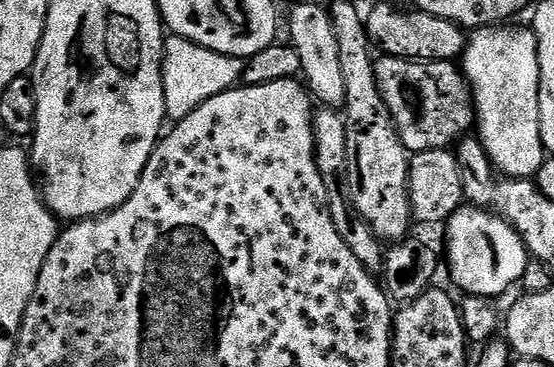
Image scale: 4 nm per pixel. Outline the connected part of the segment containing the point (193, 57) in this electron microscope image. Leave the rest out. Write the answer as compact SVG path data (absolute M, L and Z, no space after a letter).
M174 35L165 38L165 58L161 64L165 116L170 122L182 121L207 99L234 88L243 77L243 61L219 54L207 47L199 46L186 38Z

